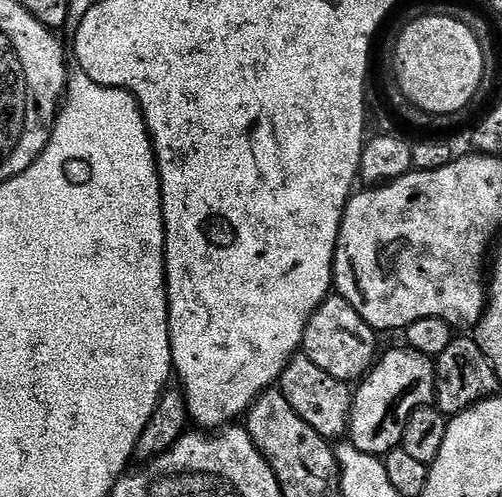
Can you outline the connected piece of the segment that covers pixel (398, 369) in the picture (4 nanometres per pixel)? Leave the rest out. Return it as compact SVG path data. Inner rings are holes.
M401 349L390 351L379 358L371 366L368 374L357 384L352 395L350 405L350 419L348 422L348 442L356 449L369 455L385 457L402 442L402 423L400 415L394 406L405 397L409 391L418 391L429 396L434 385L435 364L427 356L416 351ZM363 382L363 383L362 383ZM362 383L362 384L361 384Z

